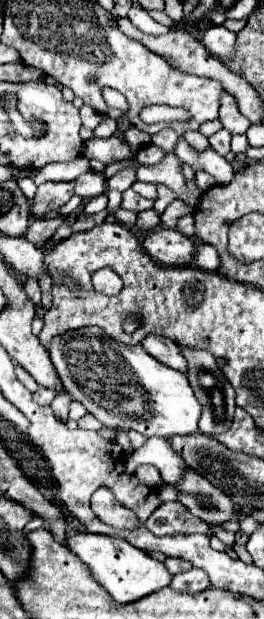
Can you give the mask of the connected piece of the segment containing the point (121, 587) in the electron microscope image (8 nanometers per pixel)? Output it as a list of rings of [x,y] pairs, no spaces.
[[[68,533],[64,545],[90,569],[92,577],[118,603],[132,603],[136,599],[142,599],[144,595],[160,591],[172,579],[172,575],[166,571],[164,563],[152,559],[142,549],[136,549],[128,541],[118,539],[118,537],[98,535],[98,533]]]

